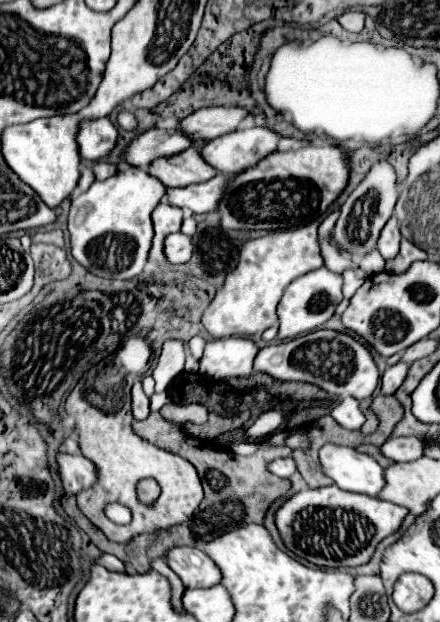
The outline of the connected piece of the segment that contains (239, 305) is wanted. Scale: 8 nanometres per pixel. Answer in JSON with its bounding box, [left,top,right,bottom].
[202,222,324,338]

